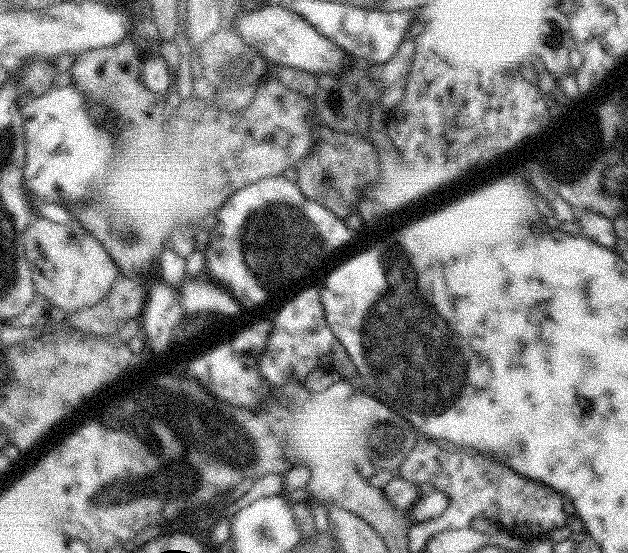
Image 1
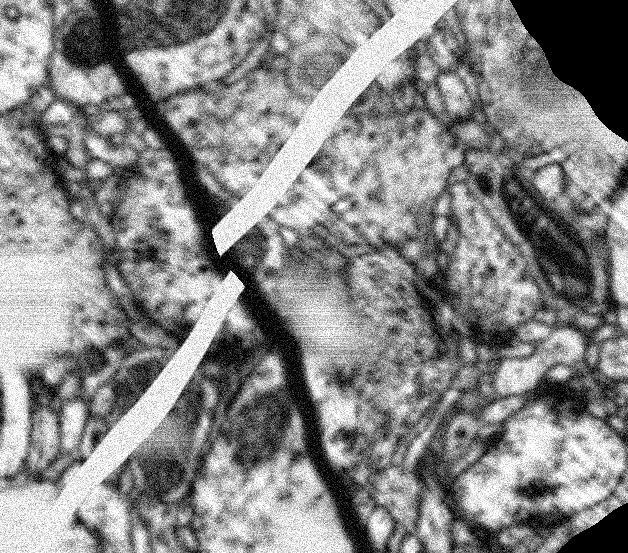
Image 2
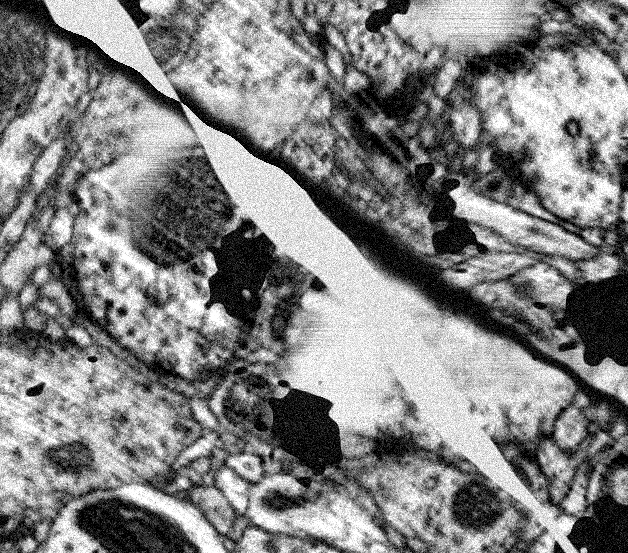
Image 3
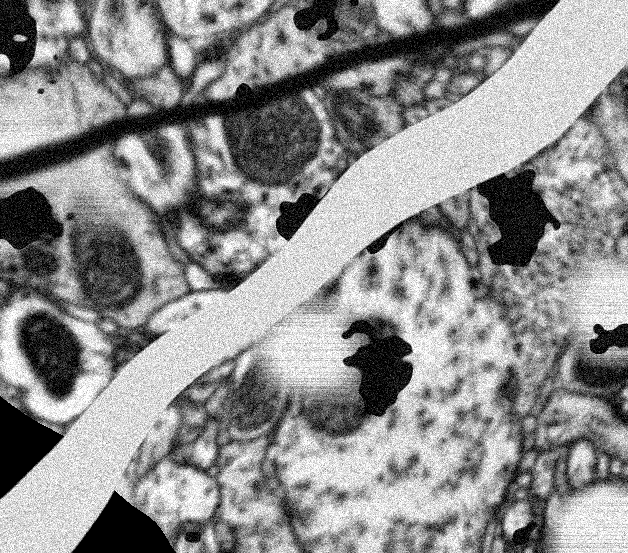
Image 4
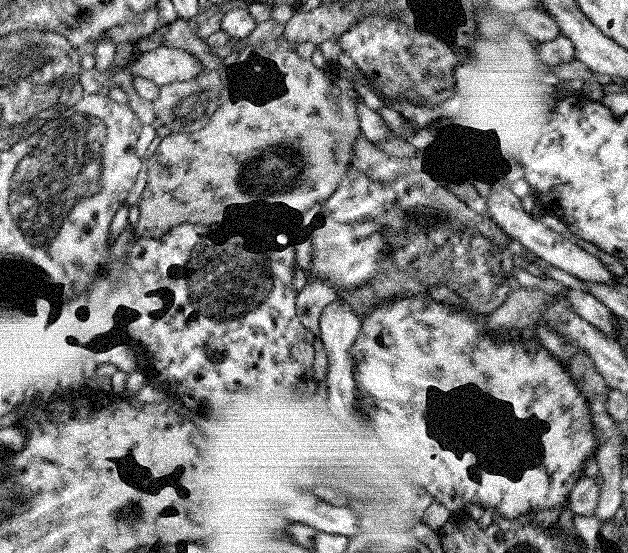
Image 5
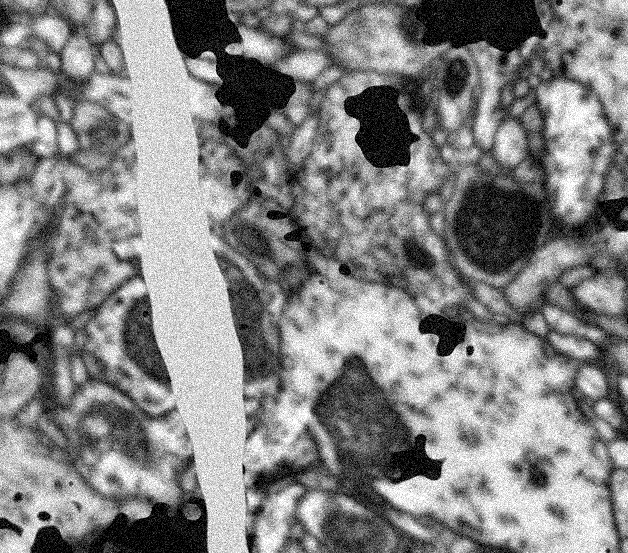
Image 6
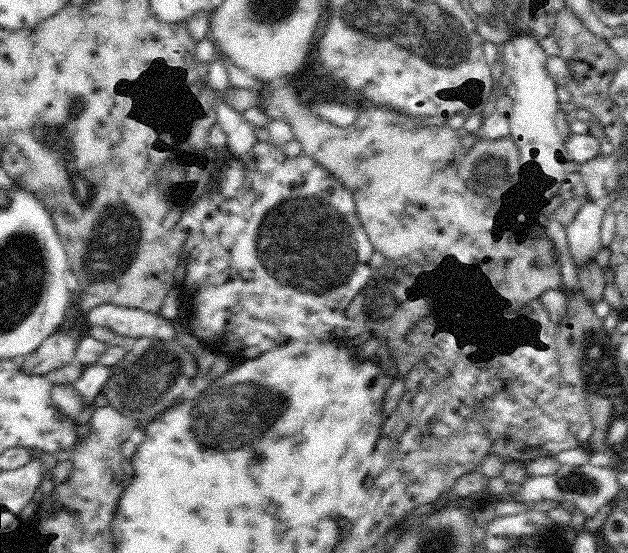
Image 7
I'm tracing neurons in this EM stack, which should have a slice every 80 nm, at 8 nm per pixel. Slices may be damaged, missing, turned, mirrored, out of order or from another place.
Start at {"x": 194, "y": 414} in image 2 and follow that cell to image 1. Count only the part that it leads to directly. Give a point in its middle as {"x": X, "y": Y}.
{"x": 385, "y": 438}

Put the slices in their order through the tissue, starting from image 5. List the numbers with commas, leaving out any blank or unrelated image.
5, 3, 2, 7, 4, 6, 1

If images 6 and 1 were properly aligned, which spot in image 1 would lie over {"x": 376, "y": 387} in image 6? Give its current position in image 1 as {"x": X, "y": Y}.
{"x": 427, "y": 304}

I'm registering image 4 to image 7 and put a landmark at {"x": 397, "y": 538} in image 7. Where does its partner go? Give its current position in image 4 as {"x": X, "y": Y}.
{"x": 565, "y": 364}

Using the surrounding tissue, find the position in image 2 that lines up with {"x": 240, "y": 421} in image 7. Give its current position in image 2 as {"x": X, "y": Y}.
{"x": 265, "y": 437}

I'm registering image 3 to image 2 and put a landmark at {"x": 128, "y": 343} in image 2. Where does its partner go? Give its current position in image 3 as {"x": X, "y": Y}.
{"x": 206, "y": 408}

